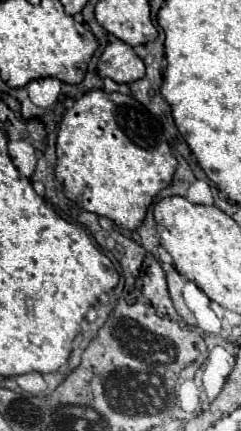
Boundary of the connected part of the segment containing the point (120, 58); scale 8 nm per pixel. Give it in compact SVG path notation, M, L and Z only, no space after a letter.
M112 41L98 59L98 75L110 77L116 83L132 83L144 77L144 63L124 41Z

